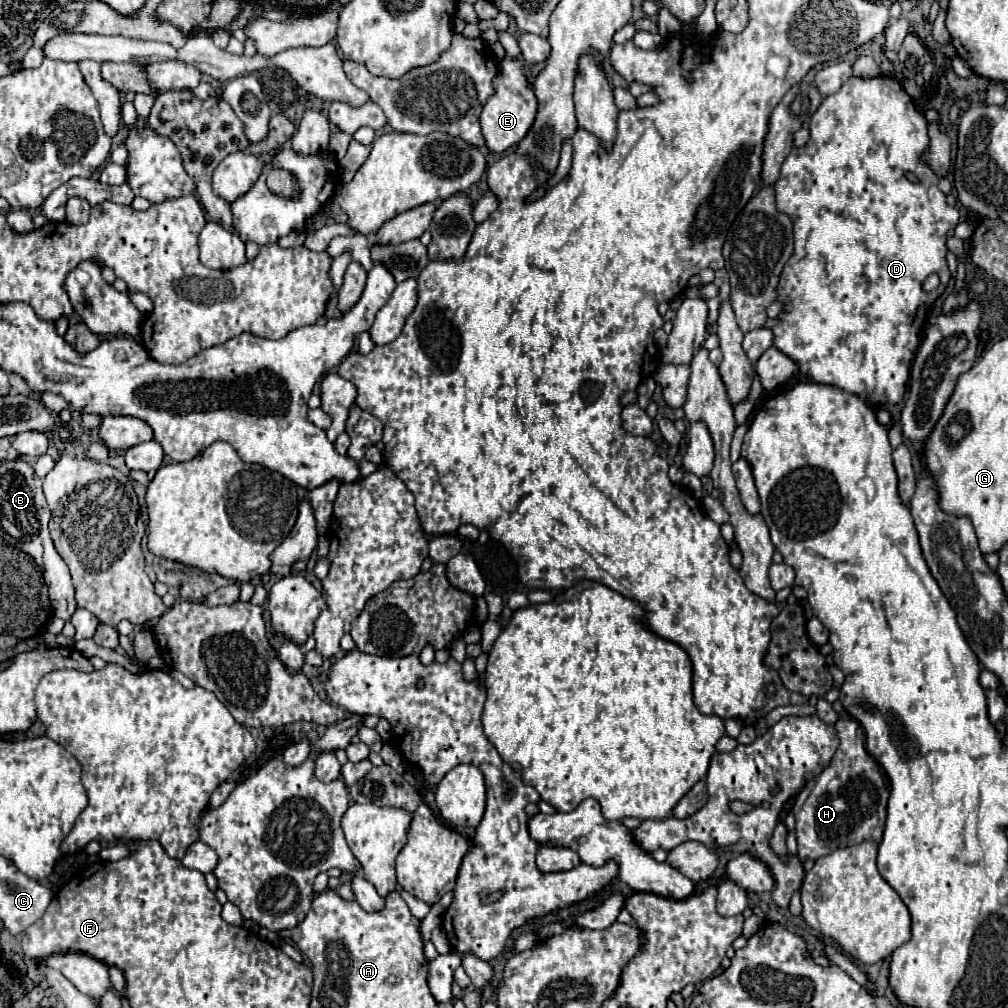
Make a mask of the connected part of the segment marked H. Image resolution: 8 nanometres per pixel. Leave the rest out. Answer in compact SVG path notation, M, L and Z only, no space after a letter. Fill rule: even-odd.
M838 719L834 725L840 737L840 747L830 765L796 797L792 813L796 817L798 855L802 861L820 859L836 849L860 845L864 841L882 841L886 807L888 807L888 781L882 767L866 751L866 735L856 719ZM864 735L864 741L862 741Z

